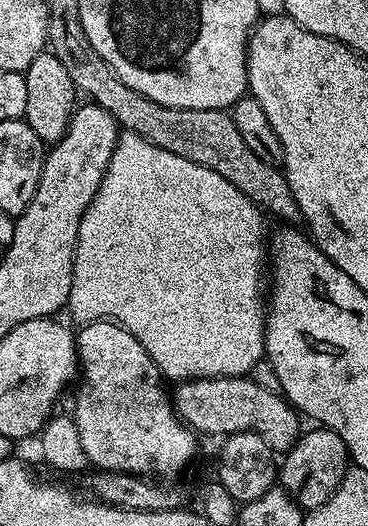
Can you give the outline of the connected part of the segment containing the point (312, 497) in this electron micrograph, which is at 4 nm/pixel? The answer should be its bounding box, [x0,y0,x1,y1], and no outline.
[280,426,351,510]

